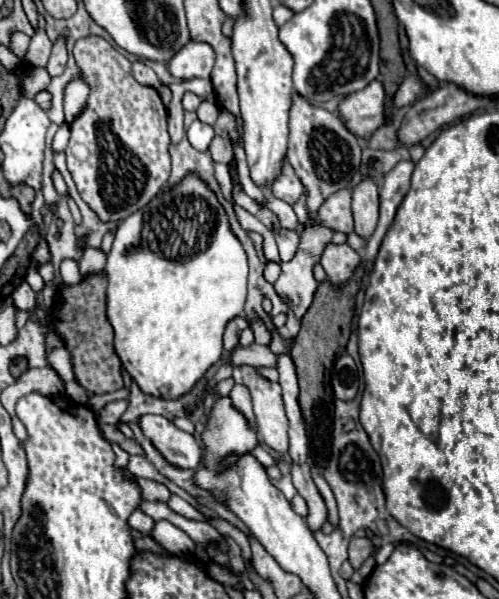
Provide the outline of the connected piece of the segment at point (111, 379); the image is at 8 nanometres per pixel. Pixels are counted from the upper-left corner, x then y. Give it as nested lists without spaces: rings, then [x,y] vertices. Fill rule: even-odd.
[[[95,272],[85,276],[79,284],[57,286],[55,294],[55,310],[51,330],[61,336],[63,346],[71,354],[71,366],[75,372],[75,380],[91,394],[115,392],[123,388],[121,362],[113,350],[113,330],[105,318],[105,288],[107,276],[105,272]]]

